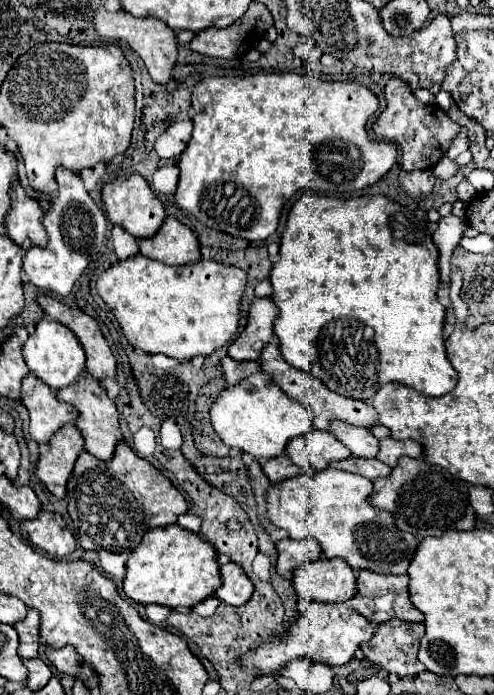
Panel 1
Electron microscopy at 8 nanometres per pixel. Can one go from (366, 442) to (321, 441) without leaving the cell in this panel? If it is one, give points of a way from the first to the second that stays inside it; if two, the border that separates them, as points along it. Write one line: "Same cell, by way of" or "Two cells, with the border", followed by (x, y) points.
Two cells, with the border (330, 431), (335, 435), (335, 438), (337, 438), (339, 442), (342, 442), (345, 446), (347, 446), (347, 448), (351, 451), (352, 455)

